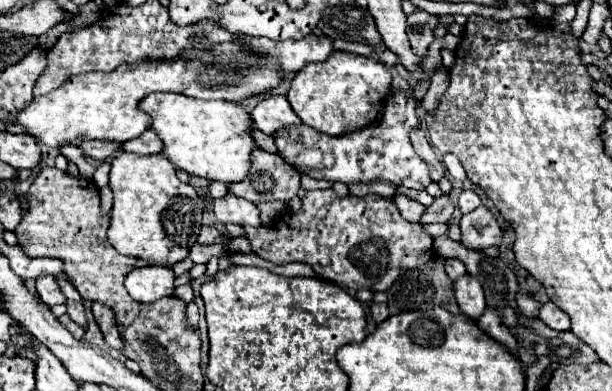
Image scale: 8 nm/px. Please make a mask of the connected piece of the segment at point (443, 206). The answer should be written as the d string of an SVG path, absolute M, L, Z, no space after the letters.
M440 196L436 198L422 214L420 224L430 224L430 222L448 222L452 218L454 212L454 204L450 200L450 196Z

